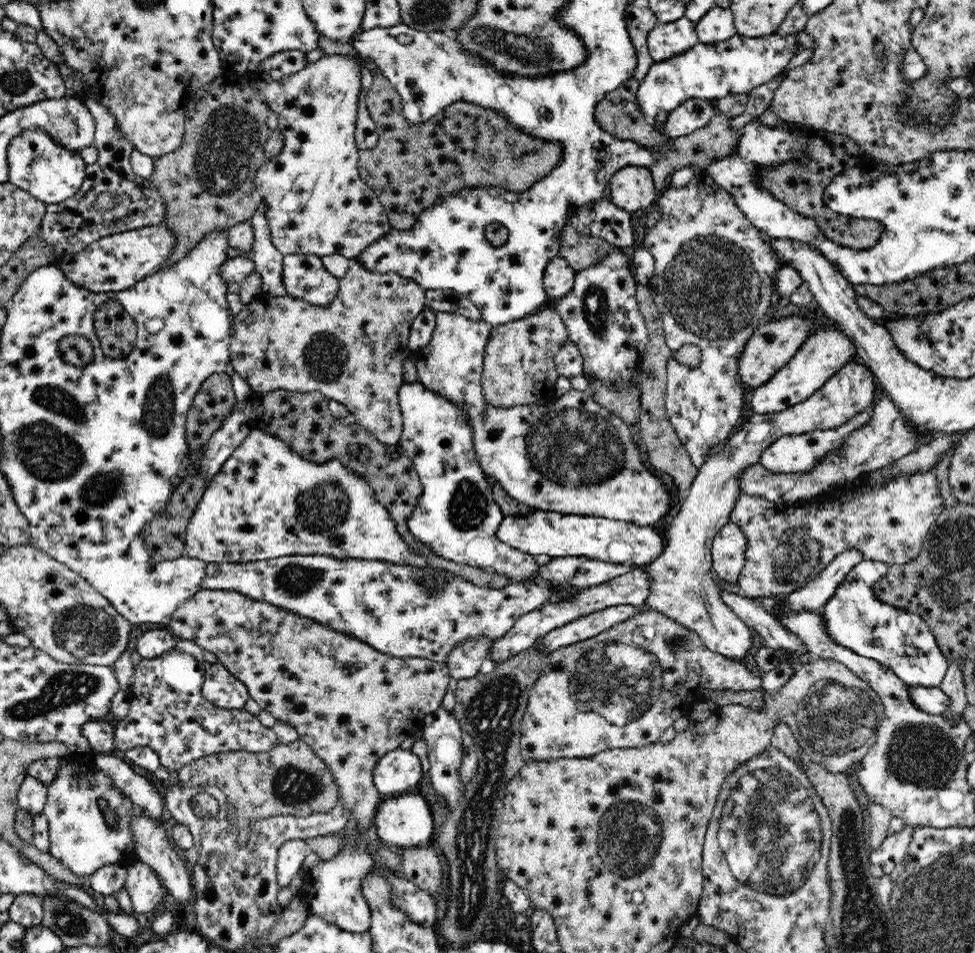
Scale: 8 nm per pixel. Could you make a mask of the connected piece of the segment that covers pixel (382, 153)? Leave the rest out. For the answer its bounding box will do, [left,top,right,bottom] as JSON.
[359,71,563,230]

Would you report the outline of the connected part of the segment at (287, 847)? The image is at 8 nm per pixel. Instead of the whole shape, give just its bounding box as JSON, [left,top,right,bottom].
[276,839,308,888]

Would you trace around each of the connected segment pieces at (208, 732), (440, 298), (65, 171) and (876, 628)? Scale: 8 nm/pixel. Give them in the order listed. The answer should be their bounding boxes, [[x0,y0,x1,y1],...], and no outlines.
[[114,647,279,771],[424,290,482,320],[8,127,86,204],[821,559,949,687]]

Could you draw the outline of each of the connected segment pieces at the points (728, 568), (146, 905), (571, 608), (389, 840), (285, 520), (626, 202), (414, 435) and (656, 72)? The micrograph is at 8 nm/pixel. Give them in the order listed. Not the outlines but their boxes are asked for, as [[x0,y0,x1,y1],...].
[[711,522,748,583],[125,861,167,914],[489,567,650,665],[374,791,434,851],[185,428,428,567],[608,166,658,214],[398,381,540,583],[636,34,798,124]]

